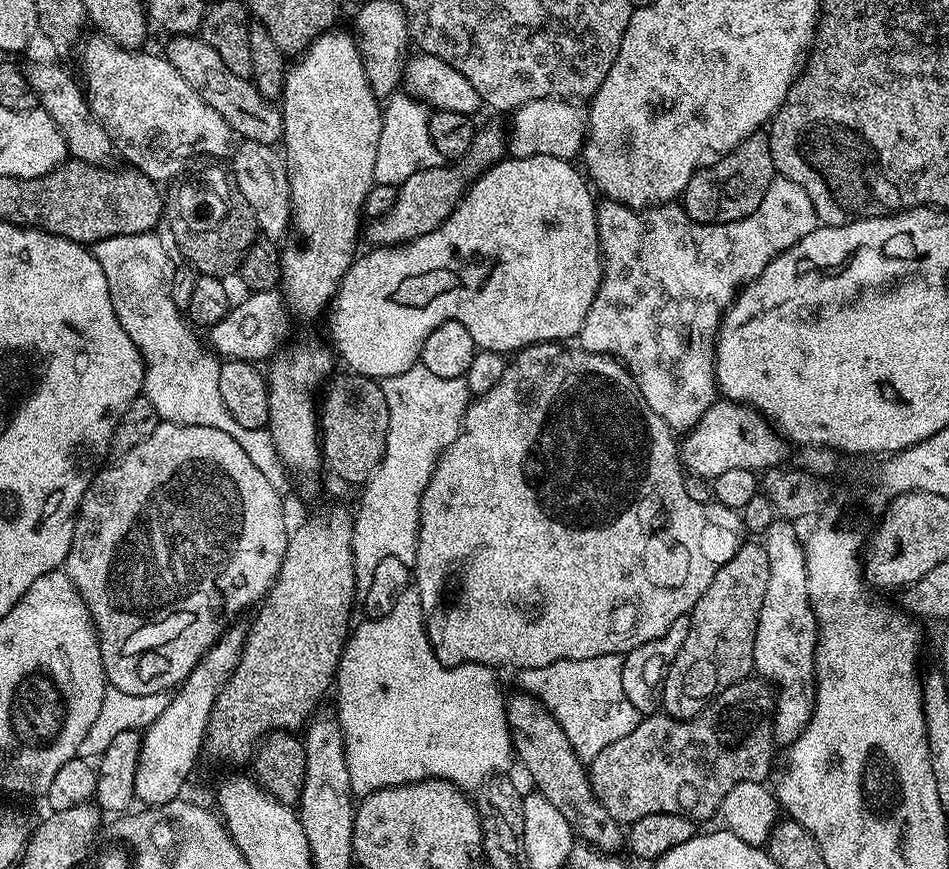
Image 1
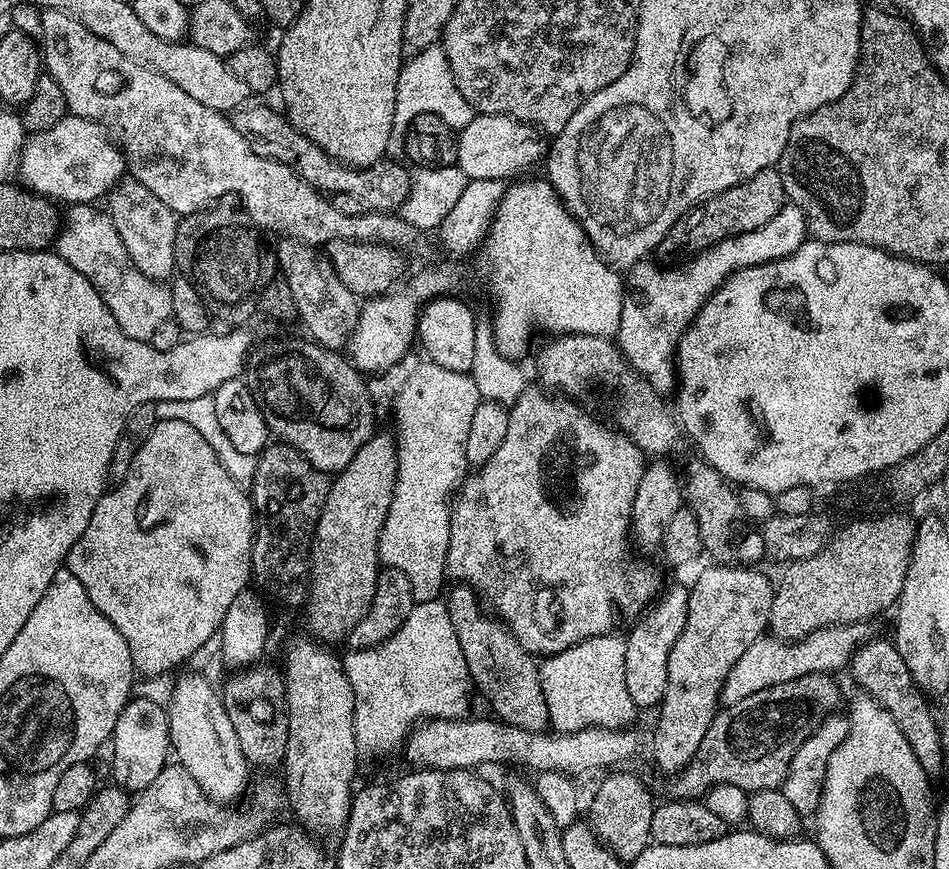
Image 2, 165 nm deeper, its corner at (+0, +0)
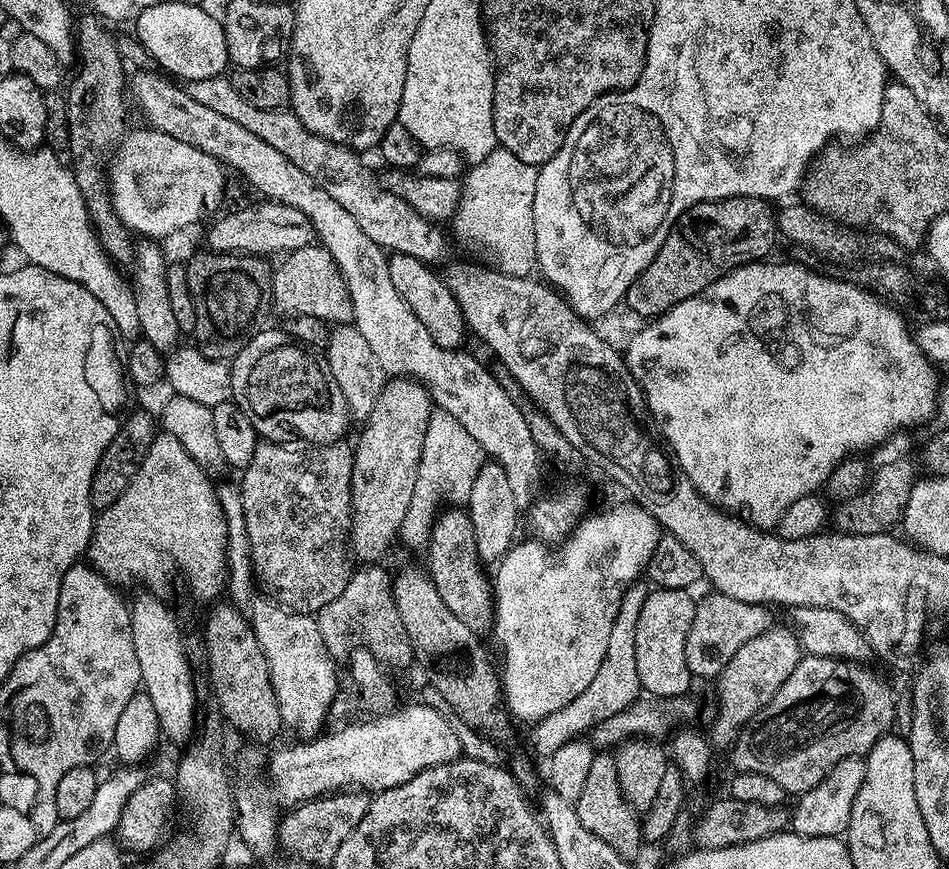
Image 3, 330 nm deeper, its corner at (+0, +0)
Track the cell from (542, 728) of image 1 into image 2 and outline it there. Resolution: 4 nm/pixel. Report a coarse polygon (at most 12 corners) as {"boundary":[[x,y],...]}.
{"boundary":[[474,589],[446,596],[475,691],[495,719],[549,727],[537,657],[483,612]]}

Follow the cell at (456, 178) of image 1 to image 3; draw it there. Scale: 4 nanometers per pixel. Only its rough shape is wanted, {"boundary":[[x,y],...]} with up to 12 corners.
{"boundary":[[313,242],[271,273],[275,307],[289,317],[340,322],[348,287]]}

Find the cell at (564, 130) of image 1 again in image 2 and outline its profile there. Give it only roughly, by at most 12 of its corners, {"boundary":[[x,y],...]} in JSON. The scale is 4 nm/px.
{"boundary":[[473,115],[456,163],[471,180],[511,181],[546,156],[539,128]]}

